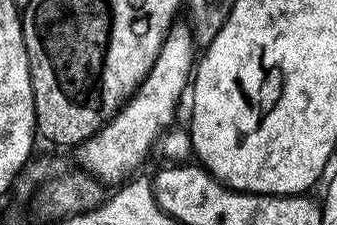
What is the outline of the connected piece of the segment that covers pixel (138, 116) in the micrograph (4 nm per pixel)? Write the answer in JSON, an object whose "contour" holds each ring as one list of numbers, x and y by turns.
{"contour":[[184,22,173,23,144,81,117,108,112,119,100,127,96,135,89,137,79,145,81,164,79,167,100,182,107,182,106,180,120,182,132,174,127,174,127,172,134,171,147,158,148,151,151,148,153,151,161,134,173,127,175,120,172,119,176,116,176,103,179,102,180,95,183,92,185,95,189,87,194,75,194,61,197,56,198,48,193,41,191,27]]}

